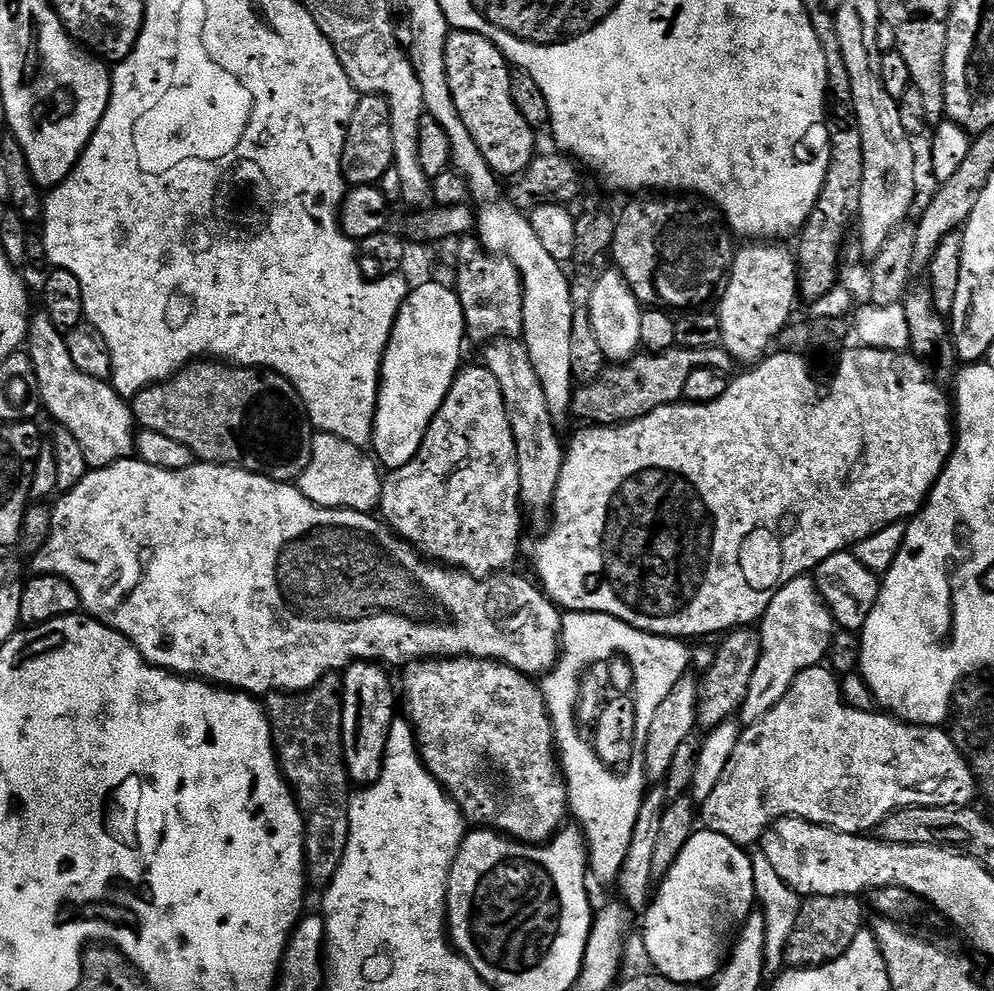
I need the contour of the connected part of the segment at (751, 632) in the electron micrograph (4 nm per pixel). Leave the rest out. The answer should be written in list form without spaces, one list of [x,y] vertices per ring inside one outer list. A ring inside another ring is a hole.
[[[741,626],[727,633],[721,640],[724,641],[716,648],[714,666],[710,666],[710,670],[706,670],[698,680],[700,690],[696,707],[696,723],[704,730],[722,726],[743,709],[750,678],[754,678],[754,670],[762,654],[760,634],[755,627]]]

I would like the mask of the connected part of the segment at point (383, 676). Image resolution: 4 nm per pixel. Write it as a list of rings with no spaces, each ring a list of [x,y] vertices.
[[[356,660],[343,669],[344,701],[342,702],[342,746],[344,747],[344,765],[349,781],[356,786],[367,786],[378,782],[382,766],[388,756],[388,735],[393,720],[398,716],[398,692],[392,689],[389,669],[379,662]]]

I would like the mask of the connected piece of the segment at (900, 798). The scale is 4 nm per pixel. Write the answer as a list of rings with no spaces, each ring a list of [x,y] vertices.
[[[817,666],[810,670],[802,670],[802,674],[794,678],[786,698],[782,698],[782,702],[778,702],[778,706],[774,706],[774,710],[767,712],[756,724],[749,724],[741,731],[738,746],[734,746],[734,754],[730,754],[730,762],[726,762],[726,770],[722,770],[722,778],[718,786],[714,786],[714,794],[710,794],[710,798],[702,806],[702,824],[707,831],[722,834],[730,838],[730,842],[741,846],[759,845],[769,826],[785,818],[808,820],[811,824],[825,824],[828,828],[839,832],[868,834],[890,813],[900,808],[913,808],[914,806],[962,806],[967,808],[973,803],[972,799],[977,799],[977,796],[976,775],[972,773],[972,767],[968,765],[966,758],[958,750],[956,743],[952,741],[951,735],[943,727],[906,724],[902,720],[897,720],[895,716],[885,714],[880,710],[863,712],[857,708],[850,708],[840,694],[840,680],[837,673],[833,672],[831,667]]]

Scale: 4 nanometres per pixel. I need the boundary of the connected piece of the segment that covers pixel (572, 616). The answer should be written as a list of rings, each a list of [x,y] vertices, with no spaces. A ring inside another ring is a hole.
[[[601,612],[563,613],[560,622],[560,658],[554,669],[541,677],[540,685],[551,716],[561,772],[567,786],[568,807],[577,827],[584,833],[593,879],[615,885],[626,854],[629,853],[634,826],[638,820],[650,781],[646,769],[646,746],[650,726],[658,706],[666,702],[666,694],[677,682],[685,679],[690,668],[690,648],[683,639],[655,636],[638,630],[626,622]],[[615,657],[624,657],[633,667],[636,703],[633,756],[623,772],[618,773],[598,756],[595,747],[578,732],[578,699],[586,670],[591,664],[603,665]],[[578,727],[578,728],[577,728]],[[624,773],[624,774],[622,774]],[[620,774],[620,775],[618,775]]]

